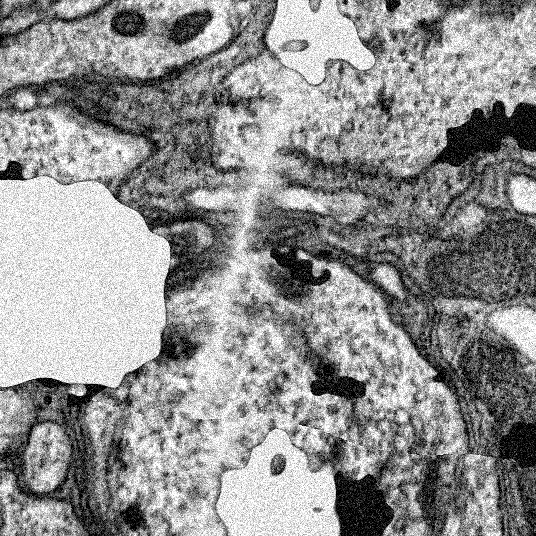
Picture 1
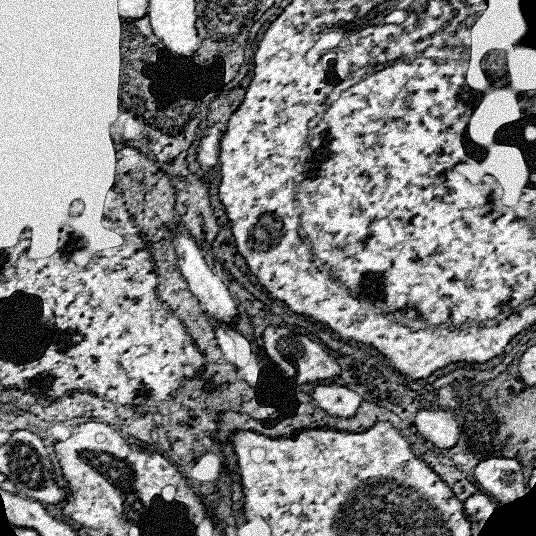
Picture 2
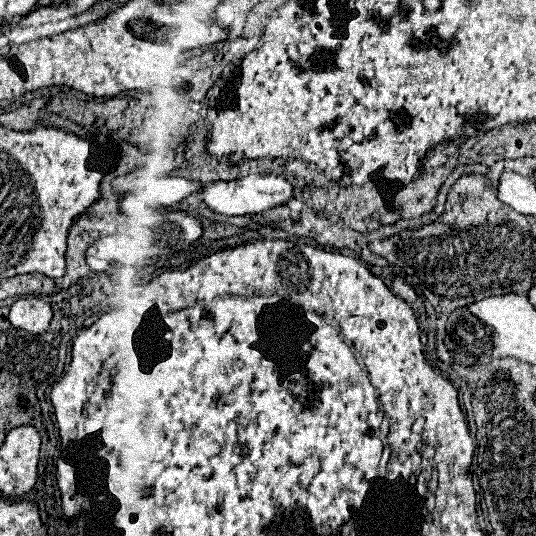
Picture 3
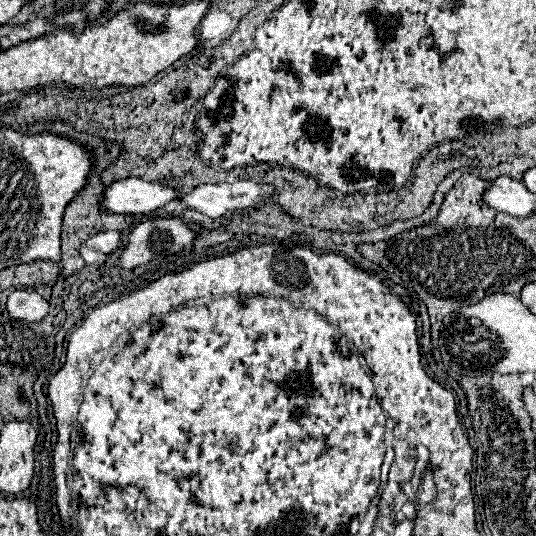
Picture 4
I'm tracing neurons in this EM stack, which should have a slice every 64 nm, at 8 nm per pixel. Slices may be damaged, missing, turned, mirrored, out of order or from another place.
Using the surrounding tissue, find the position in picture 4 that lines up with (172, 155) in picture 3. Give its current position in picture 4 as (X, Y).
(174, 161)

